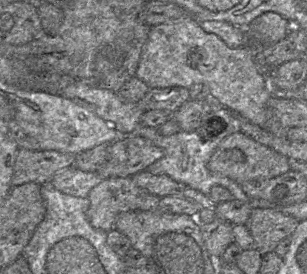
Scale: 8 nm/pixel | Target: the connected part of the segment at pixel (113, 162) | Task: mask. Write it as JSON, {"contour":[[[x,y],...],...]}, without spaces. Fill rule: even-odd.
{"contour":[[[131,134],[108,145],[108,159],[96,171],[103,179],[132,177],[164,156],[164,151],[146,138]]]}

